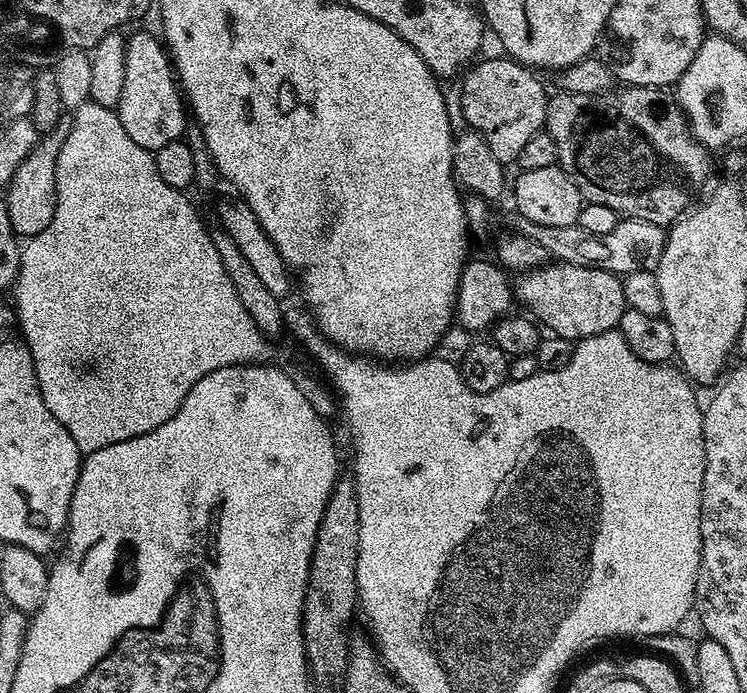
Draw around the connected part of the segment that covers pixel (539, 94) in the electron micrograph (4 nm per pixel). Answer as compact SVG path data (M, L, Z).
M511 58L503 59L481 59L473 63L463 73L460 84L463 123L471 131L482 134L486 146L490 146L490 154L494 154L497 162L508 166L516 161L526 142L544 128L550 96L544 93L544 84L533 69Z

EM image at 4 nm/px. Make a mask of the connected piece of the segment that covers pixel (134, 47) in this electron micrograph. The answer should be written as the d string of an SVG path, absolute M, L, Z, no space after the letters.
M136 32L126 40L126 78L122 82L122 98L118 115L126 134L147 152L156 153L166 142L174 142L185 135L186 104L178 87L177 77L165 45L148 32Z

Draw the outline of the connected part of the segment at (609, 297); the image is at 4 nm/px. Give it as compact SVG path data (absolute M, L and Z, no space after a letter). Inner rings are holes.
M548 262L519 273L514 280L514 296L547 331L549 328L554 335L569 342L613 331L626 310L624 286L615 272L559 262Z

